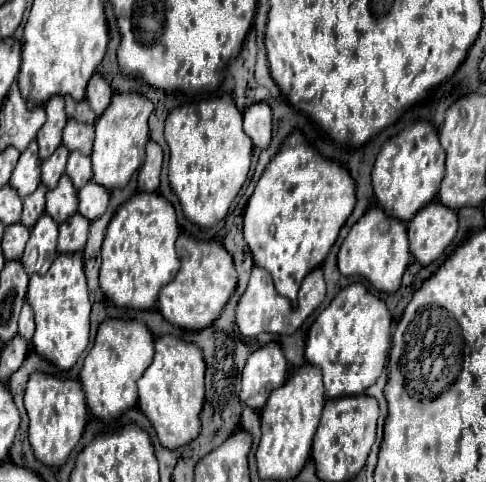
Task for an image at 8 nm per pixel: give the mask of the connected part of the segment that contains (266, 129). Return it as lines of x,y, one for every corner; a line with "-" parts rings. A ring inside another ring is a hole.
254,103
244,111
244,133
258,149
266,149
272,141
272,111
266,103

